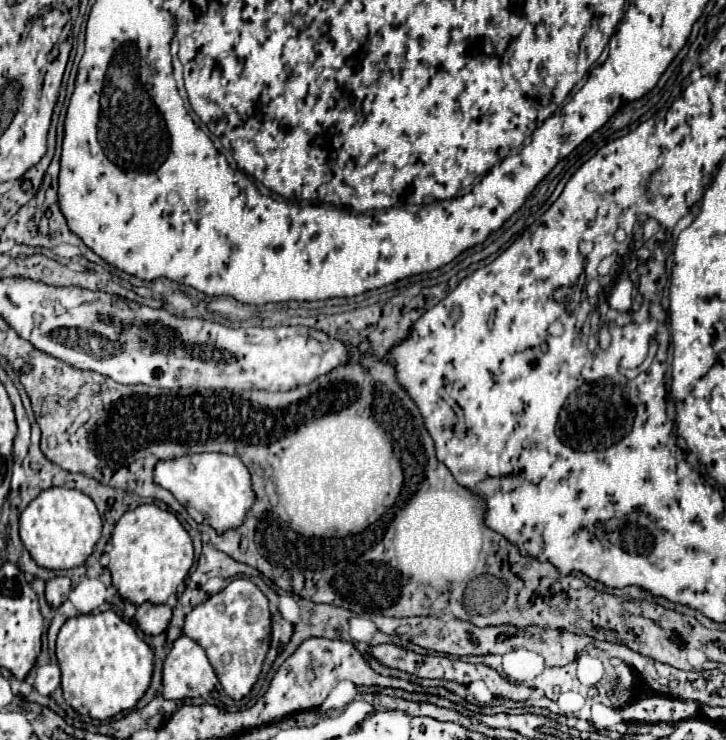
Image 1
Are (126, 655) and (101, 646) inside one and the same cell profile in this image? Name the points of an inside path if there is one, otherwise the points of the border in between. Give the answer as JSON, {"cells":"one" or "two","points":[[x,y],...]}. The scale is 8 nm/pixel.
{"cells":"one","points":[[107,661]]}

